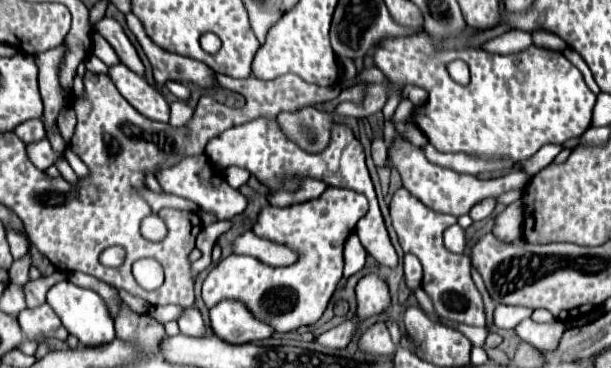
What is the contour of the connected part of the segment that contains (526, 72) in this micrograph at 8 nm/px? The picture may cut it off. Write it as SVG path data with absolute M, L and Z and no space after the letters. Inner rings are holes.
M425 32L405 38L385 38L375 52L377 68L397 84L417 84L429 92L425 106L417 116L417 126L439 152L467 152L473 156L493 158L509 156L515 164L533 156L545 144L563 144L569 138L579 138L591 126L591 112L595 94L583 82L581 72L561 54L537 46L529 46L515 54L489 54L481 48L465 50L435 50ZM451 60L465 60L471 72L467 86L457 84L445 64Z

